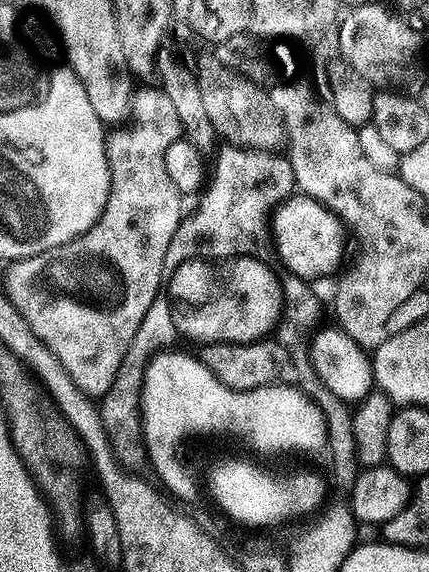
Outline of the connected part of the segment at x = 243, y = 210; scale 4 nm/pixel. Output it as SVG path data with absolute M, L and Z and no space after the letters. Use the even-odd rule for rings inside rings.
M226 143L217 150L212 164L214 174L211 177L209 174L198 210L191 217L183 216L176 235L172 235L172 243L168 243L163 278L169 279L182 263L192 260L194 253L208 253L215 259L248 255L248 231L255 231L258 221L268 221L271 210L296 189L292 163L278 151Z

